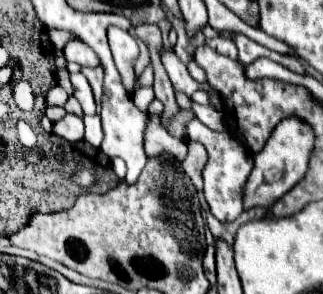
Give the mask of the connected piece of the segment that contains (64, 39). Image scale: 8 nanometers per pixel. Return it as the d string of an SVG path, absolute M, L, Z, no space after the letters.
M48 30L48 32L50 32L50 40L56 50L62 50L68 44L68 40L72 40L72 38L78 40L78 36L74 32L66 32L66 30Z

